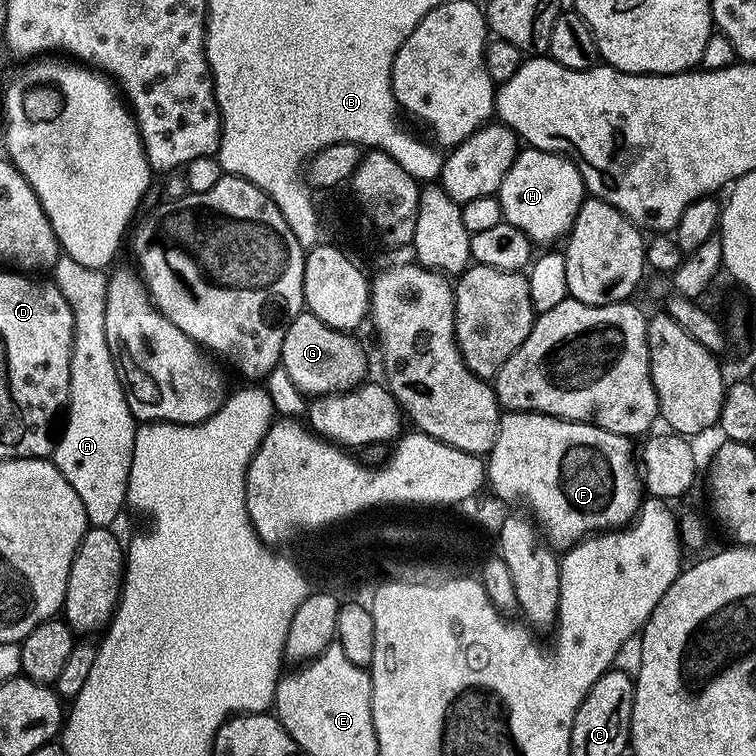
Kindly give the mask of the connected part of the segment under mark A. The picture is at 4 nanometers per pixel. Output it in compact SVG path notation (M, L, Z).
M68 260L66 266L54 276L54 282L72 307L76 337L72 341L66 419L50 459L66 482L74 486L74 494L82 498L89 523L98 528L113 527L128 499L128 475L138 421L124 394L115 355L106 342L108 276L99 268L82 266L82 262Z

